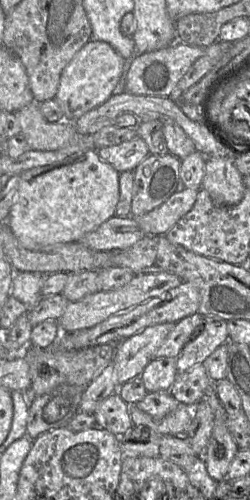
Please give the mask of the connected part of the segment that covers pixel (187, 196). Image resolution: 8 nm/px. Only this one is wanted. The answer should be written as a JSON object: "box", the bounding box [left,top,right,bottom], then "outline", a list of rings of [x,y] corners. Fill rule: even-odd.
{"box":[134,188,197,235],"outline":[[[188,188],[175,192],[159,207],[134,219],[144,235],[165,235],[192,209],[197,194],[197,190]]]}

